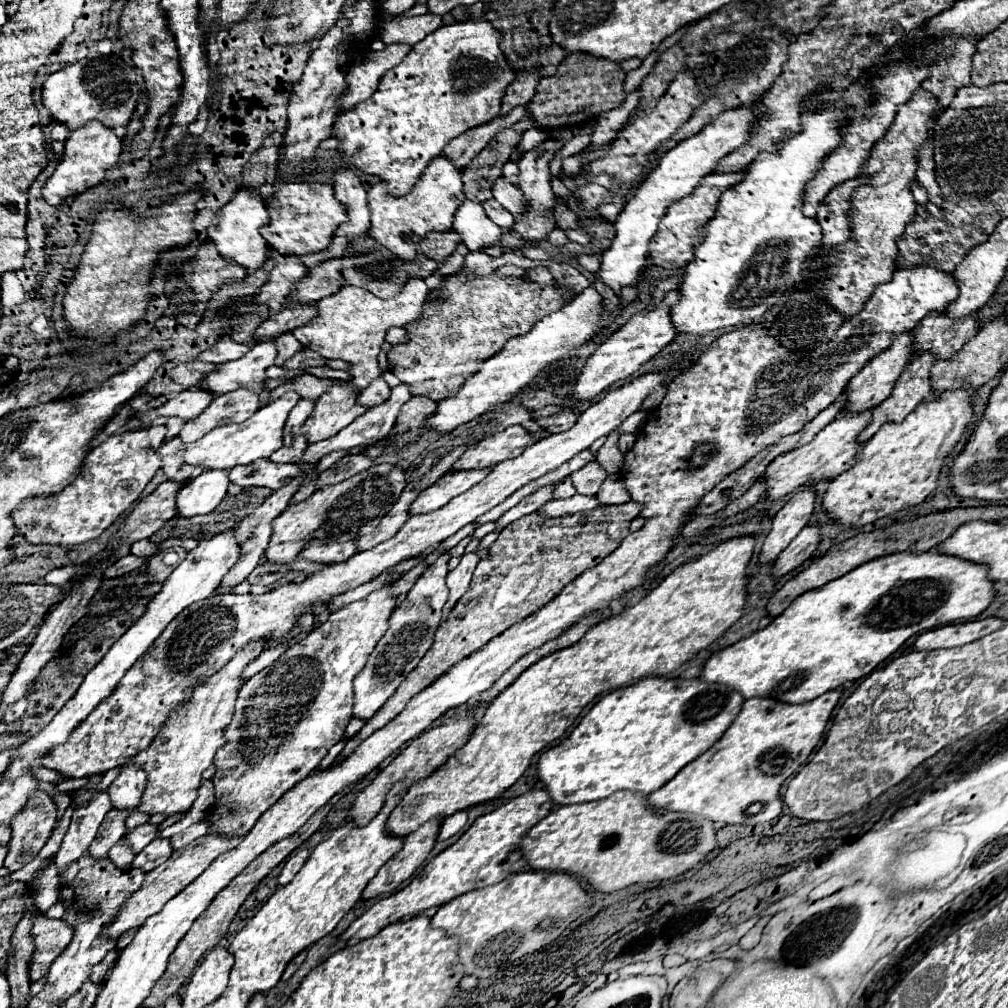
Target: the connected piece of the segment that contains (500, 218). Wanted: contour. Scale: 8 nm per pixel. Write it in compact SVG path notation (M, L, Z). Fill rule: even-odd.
M494 198L488 200L488 202L482 202L482 208L486 210L488 218L490 218L494 224L498 224L500 228L512 228L512 224L514 224L512 214L510 214L508 210L504 210Z

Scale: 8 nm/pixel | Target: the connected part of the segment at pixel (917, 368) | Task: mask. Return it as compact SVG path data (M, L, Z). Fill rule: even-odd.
M928 352L912 358L908 368L898 378L898 382L892 390L892 396L888 400L884 400L878 408L874 408L872 422L862 430L862 436L858 436L858 440L862 440L862 444L868 442L880 430L882 424L902 422L916 408L918 402L924 402L932 394L930 368L934 362L936 362L934 356Z

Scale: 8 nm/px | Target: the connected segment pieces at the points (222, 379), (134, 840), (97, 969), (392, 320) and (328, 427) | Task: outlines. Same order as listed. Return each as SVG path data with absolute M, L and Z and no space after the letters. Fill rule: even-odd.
M274 340L258 342L242 358L216 366L214 372L210 372L206 378L198 382L198 388L206 388L216 396L238 388L262 392L266 380L264 372L268 366L274 364L274 358L276 358Z
M142 824L142 826L134 828L134 830L130 830L124 836L124 842L130 844L136 852L140 852L156 838L156 834L158 834L158 826L156 824Z
M112 950L112 952L108 952L108 956L100 962L100 964L96 964L94 968L92 968L92 976L90 976L90 980L92 982L98 982L98 980L102 980L104 976L106 976L106 972L114 966L114 962L116 962L116 958L118 958L118 950Z
M412 278L404 284L398 296L392 300L382 300L372 292L358 286L344 286L336 296L324 298L316 304L318 314L312 322L292 330L292 334L300 340L302 346L322 354L324 358L340 358L352 366L350 382L364 390L374 378L382 376L378 368L378 354L384 342L384 334L390 326L404 326L414 322L424 306L424 298L428 294L428 286L420 278Z
M332 386L326 394L322 394L316 400L316 406L302 426L304 434L308 436L308 442L326 440L334 434L338 434L342 428L352 424L362 412L366 412L364 406L356 402L358 390L350 386Z

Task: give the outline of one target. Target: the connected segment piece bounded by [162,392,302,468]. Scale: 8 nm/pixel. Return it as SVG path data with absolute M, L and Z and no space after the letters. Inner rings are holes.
M286 392L280 400L268 402L266 406L262 406L246 422L218 426L212 432L208 432L204 438L200 438L198 442L184 444L182 440L172 438L170 442L162 444L162 456L180 454L188 464L204 466L204 468L234 468L238 464L250 464L250 462L254 462L258 458L268 458L272 452L282 448L282 432L284 432L286 418L288 418L290 410L300 400L302 400L302 396L298 392Z

